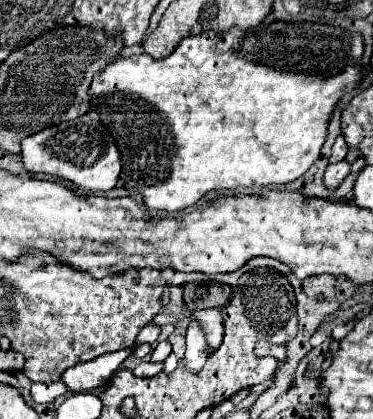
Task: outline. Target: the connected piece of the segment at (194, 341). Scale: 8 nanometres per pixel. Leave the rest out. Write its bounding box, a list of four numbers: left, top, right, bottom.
[186,321,210,371]

